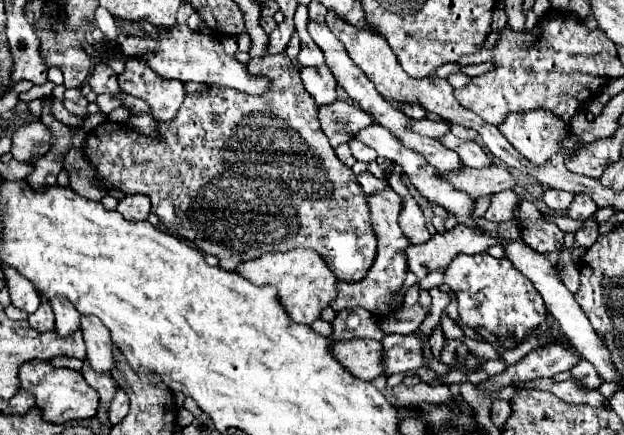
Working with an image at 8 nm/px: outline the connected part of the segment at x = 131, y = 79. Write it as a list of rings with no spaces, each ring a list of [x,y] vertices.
[[[126,62],[126,72],[118,76],[118,84],[122,92],[146,100],[158,122],[170,122],[186,96],[182,82],[164,80],[142,62]]]

